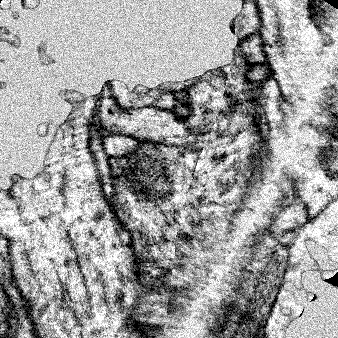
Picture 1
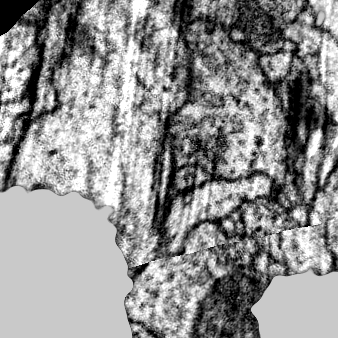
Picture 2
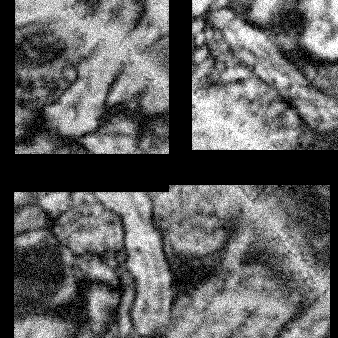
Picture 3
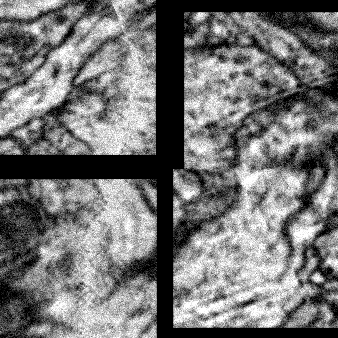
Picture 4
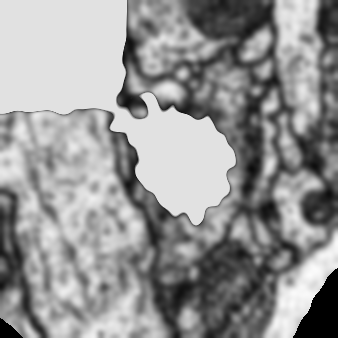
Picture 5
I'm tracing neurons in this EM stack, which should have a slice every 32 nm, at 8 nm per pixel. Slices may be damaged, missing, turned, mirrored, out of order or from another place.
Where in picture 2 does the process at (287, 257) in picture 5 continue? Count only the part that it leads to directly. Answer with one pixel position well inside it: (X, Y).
(306, 38)

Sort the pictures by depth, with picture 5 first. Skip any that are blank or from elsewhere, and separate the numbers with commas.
5, 1, 2, 4, 3

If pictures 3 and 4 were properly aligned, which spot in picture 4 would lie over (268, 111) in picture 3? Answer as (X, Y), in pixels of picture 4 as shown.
(269, 76)

